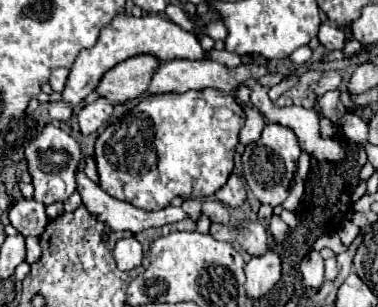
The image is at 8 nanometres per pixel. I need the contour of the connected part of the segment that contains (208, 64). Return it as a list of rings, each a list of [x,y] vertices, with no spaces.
[[[172,59],[166,63],[160,63],[158,69],[152,75],[148,93],[186,93],[190,89],[220,89],[220,91],[234,91],[238,89],[246,79],[258,79],[262,75],[266,75],[268,69],[264,65],[256,65],[256,63],[248,63],[248,65],[240,65],[240,67],[224,67],[216,61],[190,61],[190,59]]]

